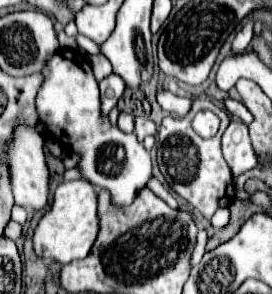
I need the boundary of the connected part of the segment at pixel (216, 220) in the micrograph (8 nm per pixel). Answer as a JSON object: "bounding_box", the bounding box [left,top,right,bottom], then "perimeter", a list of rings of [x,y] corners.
{"bounding_box":[210,207,230,229],"perimeter":[[[224,207],[224,209],[218,209],[218,211],[212,215],[210,223],[212,223],[214,229],[222,229],[222,227],[228,225],[228,219],[230,219],[230,211],[228,211],[228,207]]]}

